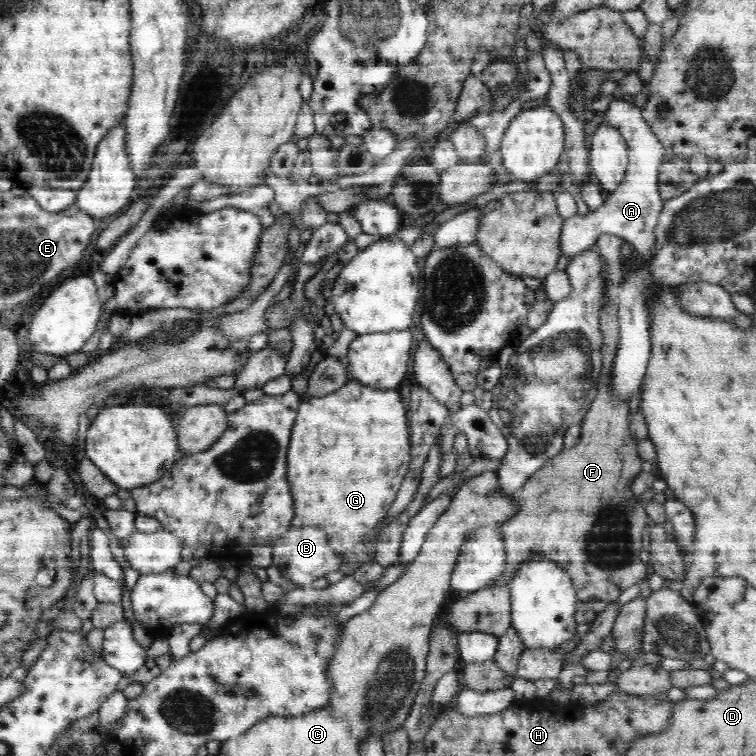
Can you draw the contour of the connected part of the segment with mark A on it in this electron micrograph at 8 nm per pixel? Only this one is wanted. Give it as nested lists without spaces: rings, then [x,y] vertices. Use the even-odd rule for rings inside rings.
[[[626,96],[610,102],[603,122],[615,126],[628,145],[629,163],[626,174],[614,192],[605,194],[602,206],[598,206],[596,210],[589,210],[584,216],[575,214],[564,221],[563,253],[574,258],[592,245],[596,245],[600,234],[615,234],[634,245],[644,261],[650,261],[653,258],[650,252],[656,246],[654,228],[658,224],[658,216],[663,208],[663,200],[658,193],[658,174],[660,164],[666,160],[664,147],[652,133],[652,127],[644,120],[641,109]]]

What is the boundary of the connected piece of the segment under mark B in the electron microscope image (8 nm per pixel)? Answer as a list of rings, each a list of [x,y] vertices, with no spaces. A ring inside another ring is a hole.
[[[315,526],[290,527],[280,539],[272,544],[274,562],[282,575],[298,587],[306,587],[329,572],[340,572],[339,554],[331,548],[326,531]]]

